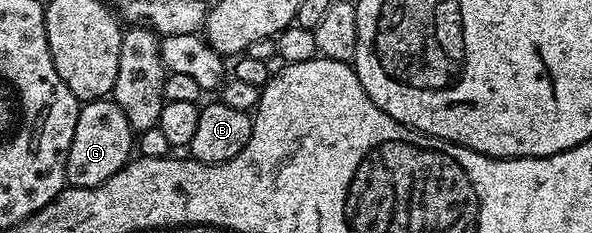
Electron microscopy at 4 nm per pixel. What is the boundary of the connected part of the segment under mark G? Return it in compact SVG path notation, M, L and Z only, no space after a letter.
M99 98L96 102L87 102L81 106L79 116L75 120L75 136L71 136L71 152L67 152L65 180L69 186L98 186L103 184L115 172L126 166L135 154L135 132L123 116L123 108L119 108L109 98Z

